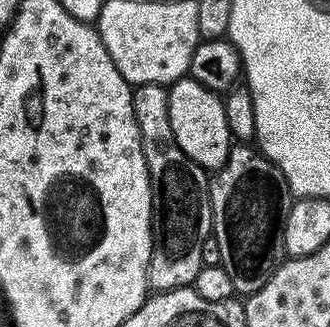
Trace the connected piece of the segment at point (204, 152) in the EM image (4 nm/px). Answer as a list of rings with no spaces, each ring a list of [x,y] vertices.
[[[189,74],[175,81],[167,88],[169,98],[169,123],[173,126],[173,138],[197,166],[208,170],[218,170],[225,166],[233,147],[233,137],[225,118],[224,97],[206,88]]]

